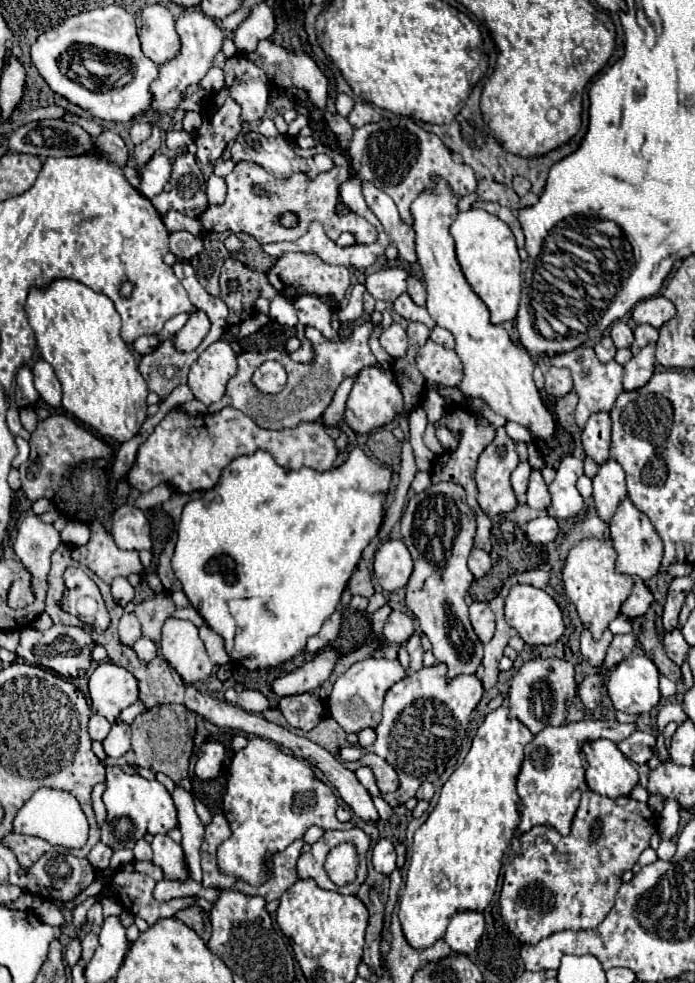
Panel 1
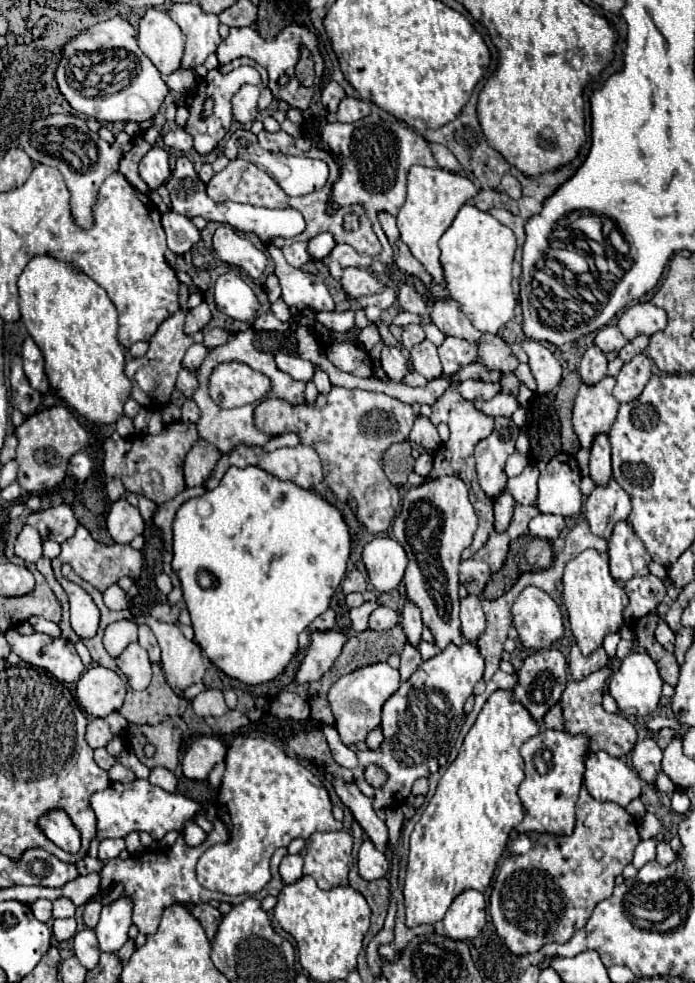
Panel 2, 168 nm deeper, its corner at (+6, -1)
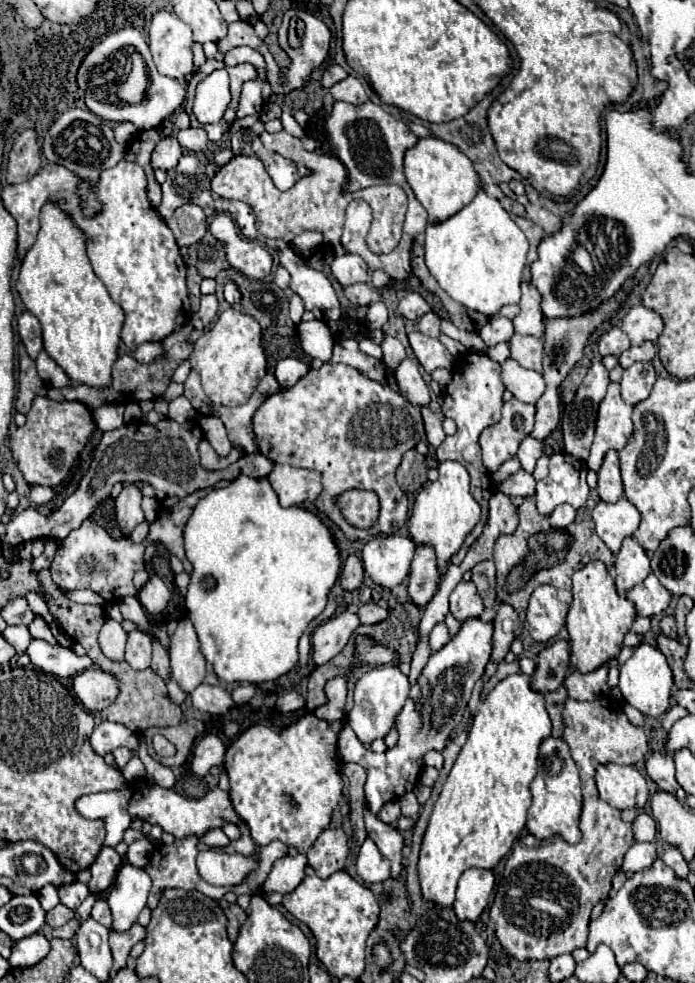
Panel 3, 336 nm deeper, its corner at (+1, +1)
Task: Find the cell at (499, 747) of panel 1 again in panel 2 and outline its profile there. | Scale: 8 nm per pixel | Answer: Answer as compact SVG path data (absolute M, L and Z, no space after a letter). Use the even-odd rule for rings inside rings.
M497 689L485 701L457 759L441 777L433 799L411 833L403 885L407 927L421 923L433 925L443 919L451 901L467 887L477 891L487 889L509 833L525 815L523 803L517 797L517 789L525 779L525 763L519 749L539 733L539 723L513 699L513 691Z

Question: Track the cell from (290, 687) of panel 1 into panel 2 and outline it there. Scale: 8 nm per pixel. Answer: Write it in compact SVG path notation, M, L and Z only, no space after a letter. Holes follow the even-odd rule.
M335 629L311 633L311 645L305 653L305 659L301 661L295 683L317 681L325 671L329 671L329 667L339 657L345 641L347 641L347 635Z

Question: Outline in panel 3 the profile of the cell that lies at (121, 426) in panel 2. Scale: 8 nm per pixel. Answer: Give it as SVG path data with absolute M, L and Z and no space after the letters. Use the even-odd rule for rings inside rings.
M110 403L104 407L98 407L94 411L94 419L98 423L98 427L102 431L112 431L118 429L124 421L122 421L122 405L120 403Z

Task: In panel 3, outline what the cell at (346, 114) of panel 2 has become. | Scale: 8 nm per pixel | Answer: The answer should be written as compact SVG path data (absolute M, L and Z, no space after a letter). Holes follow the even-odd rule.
M346 77L344 81L336 83L330 89L330 93L336 101L344 101L344 103L350 103L350 105L362 105L362 103L368 101L366 91L356 77Z

